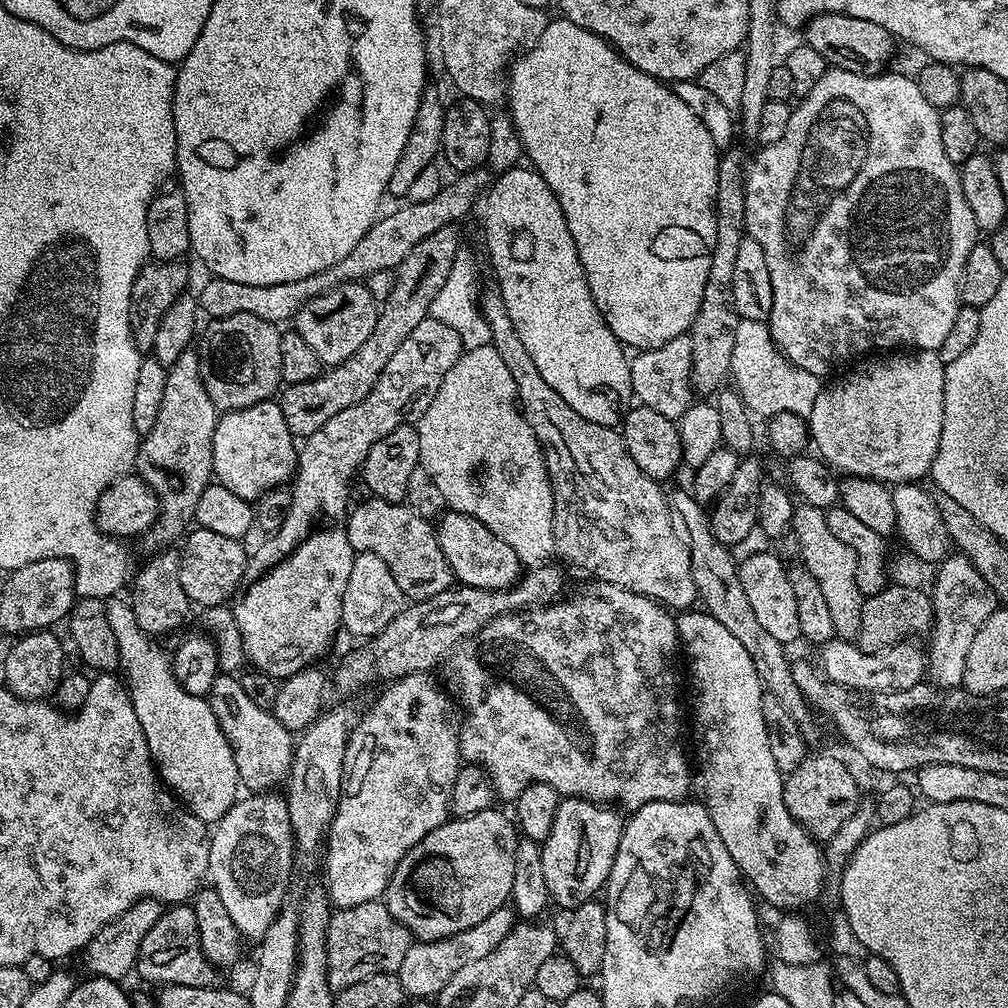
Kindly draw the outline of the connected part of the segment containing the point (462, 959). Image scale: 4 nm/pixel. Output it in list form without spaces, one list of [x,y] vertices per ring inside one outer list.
[[[505,906],[494,910],[490,918],[482,918],[478,926],[470,930],[462,930],[445,940],[421,940],[414,942],[410,950],[406,950],[406,958],[402,958],[402,966],[398,973],[405,993],[412,998],[435,998],[440,991],[458,974],[458,970],[463,970],[480,959],[486,958],[502,938],[512,931],[514,927],[514,912],[511,907]]]

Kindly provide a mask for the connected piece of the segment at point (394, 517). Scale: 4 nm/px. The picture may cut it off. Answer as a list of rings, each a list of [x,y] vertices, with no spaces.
[[[367,499],[347,513],[346,531],[350,546],[356,552],[378,554],[378,558],[390,566],[394,582],[398,582],[402,594],[409,601],[425,600],[453,587],[452,568],[436,541],[436,528],[421,516],[416,516],[414,510],[410,510],[403,502]]]

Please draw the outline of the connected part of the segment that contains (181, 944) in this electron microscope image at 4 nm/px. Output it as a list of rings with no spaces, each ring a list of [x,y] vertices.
[[[187,903],[177,904],[161,911],[154,926],[146,933],[138,950],[135,971],[144,980],[153,980],[156,986],[177,984],[207,988],[217,983],[217,969],[206,958],[200,945],[198,922],[194,910]]]

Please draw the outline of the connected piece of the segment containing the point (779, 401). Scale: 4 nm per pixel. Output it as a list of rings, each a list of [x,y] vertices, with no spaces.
[[[740,320],[738,322],[738,330],[734,334],[734,358],[732,359],[730,376],[733,381],[736,379],[734,388],[744,400],[745,408],[749,413],[755,414],[757,417],[759,417],[758,415],[764,416],[763,418],[781,416],[782,414],[794,414],[801,418],[807,418],[814,406],[814,398],[818,398],[822,387],[821,377],[794,366],[781,354],[776,343],[772,341],[772,332],[767,323],[762,320]]]

